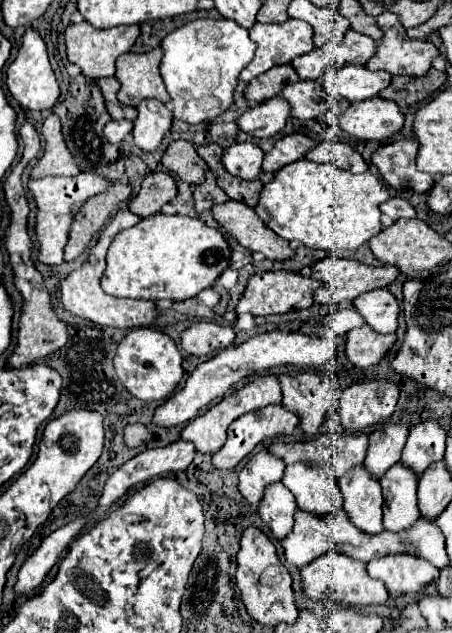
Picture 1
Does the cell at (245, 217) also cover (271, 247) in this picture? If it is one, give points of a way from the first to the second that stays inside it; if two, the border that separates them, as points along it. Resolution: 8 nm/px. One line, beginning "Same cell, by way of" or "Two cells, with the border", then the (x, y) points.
Same cell, by way of (260, 232)

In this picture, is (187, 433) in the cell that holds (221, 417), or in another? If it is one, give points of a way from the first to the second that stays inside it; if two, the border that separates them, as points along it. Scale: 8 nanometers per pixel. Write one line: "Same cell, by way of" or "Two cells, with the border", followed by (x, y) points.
Same cell, by way of (204, 429)

